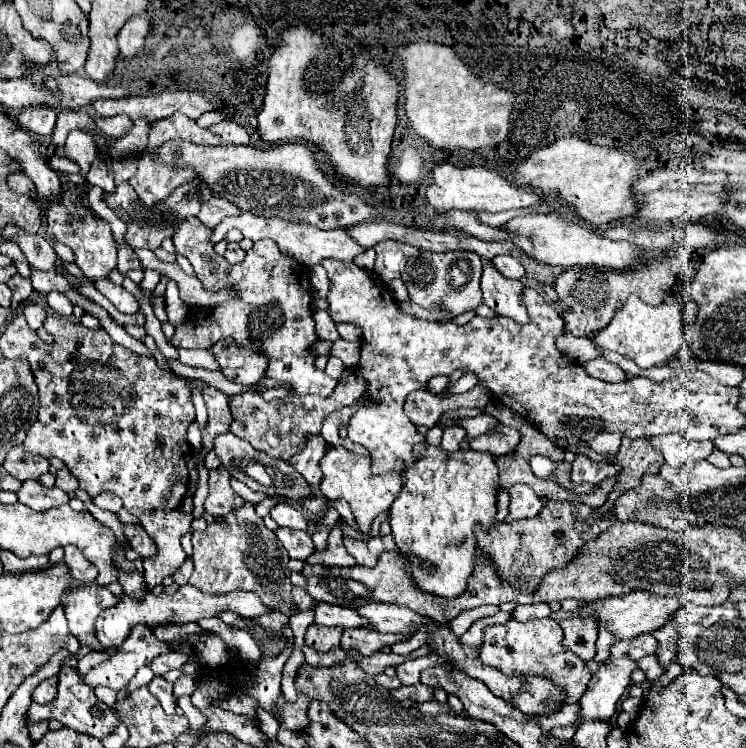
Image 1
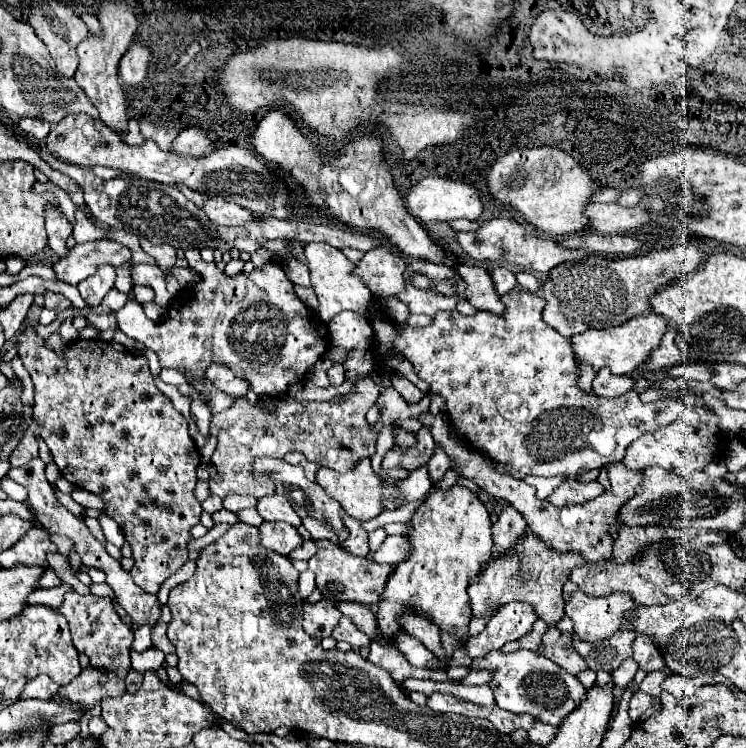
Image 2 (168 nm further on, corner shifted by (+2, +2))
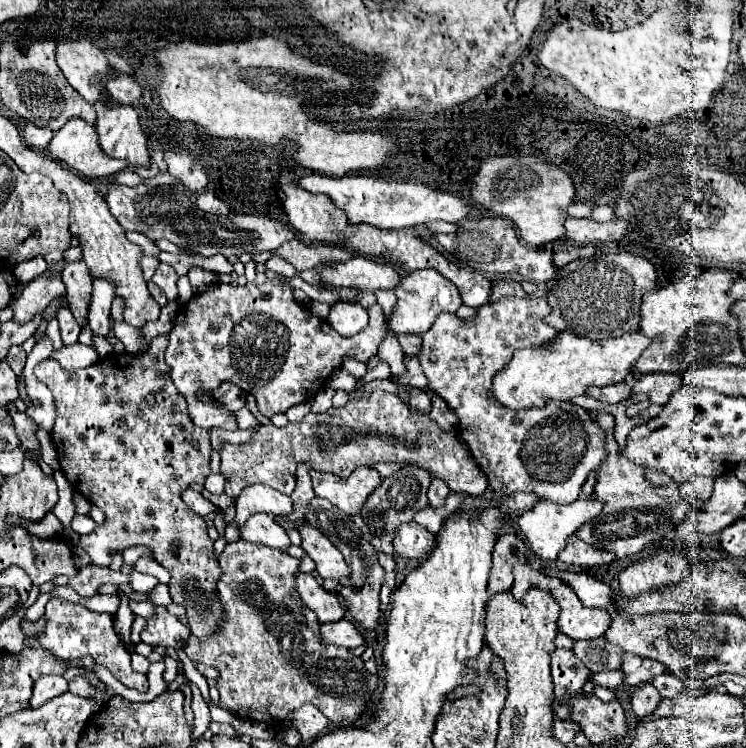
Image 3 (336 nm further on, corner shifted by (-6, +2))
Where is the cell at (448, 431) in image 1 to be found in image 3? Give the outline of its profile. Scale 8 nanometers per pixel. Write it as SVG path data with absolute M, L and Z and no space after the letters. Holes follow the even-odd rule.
M434 479L432 481L432 485L430 485L430 489L428 489L428 499L430 499L430 505L432 507L440 507L440 505L444 505L444 499L446 499L446 495L450 493L450 489L448 489L448 485L446 485L446 481L442 481L442 479Z

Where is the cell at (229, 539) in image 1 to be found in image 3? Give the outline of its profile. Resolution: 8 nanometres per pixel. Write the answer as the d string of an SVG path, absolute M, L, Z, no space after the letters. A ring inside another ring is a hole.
M238 539L226 545L218 563L222 575L216 593L224 605L224 617L214 635L202 639L192 635L184 651L192 661L218 669L220 707L242 719L282 725L286 713L312 703L336 727L354 725L364 715L380 679L350 649L322 643L318 617L302 605L294 585L300 559Z

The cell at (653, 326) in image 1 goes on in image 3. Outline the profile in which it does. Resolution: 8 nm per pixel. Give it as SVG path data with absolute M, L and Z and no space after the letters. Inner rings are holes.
M638 331L628 333L618 339L592 341L588 337L578 337L574 333L558 333L552 345L520 349L514 353L512 361L494 377L492 395L496 401L510 409L542 407L546 399L570 401L584 395L590 385L606 387L626 379L634 369L636 357L650 345L650 337L642 337Z

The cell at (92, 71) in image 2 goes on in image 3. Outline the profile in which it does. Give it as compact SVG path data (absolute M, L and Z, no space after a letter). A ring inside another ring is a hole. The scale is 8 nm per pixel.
M104 85L100 99L94 103L98 115L96 129L100 133L100 147L110 157L128 159L130 167L148 165L150 155L136 109L132 105L114 105L114 109L106 109L106 101L102 101L102 97L106 97Z

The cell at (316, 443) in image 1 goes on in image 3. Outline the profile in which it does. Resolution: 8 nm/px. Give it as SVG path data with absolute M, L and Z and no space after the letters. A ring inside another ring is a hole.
M298 463L298 469L296 469L296 489L294 493L290 495L292 501L294 501L294 513L288 515L290 521L296 521L296 519L302 519L304 513L306 513L306 505L310 503L310 499L314 497L314 491L312 491L312 481L310 481L310 465L308 463Z

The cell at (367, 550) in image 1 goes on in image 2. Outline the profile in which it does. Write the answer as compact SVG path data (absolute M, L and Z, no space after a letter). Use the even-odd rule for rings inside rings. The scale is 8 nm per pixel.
M388 535L380 549L374 553L374 561L378 563L402 563L410 557L410 541L406 535Z

